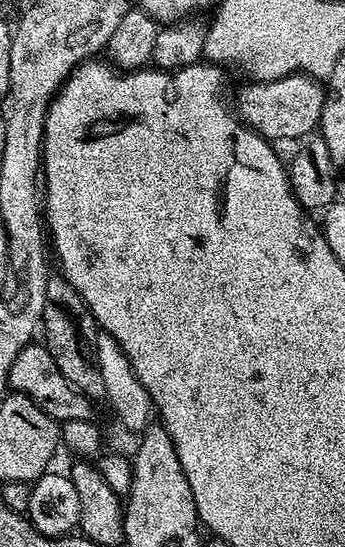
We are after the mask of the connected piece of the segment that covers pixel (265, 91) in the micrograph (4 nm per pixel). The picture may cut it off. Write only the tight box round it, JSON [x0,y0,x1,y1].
[235,74,326,140]

